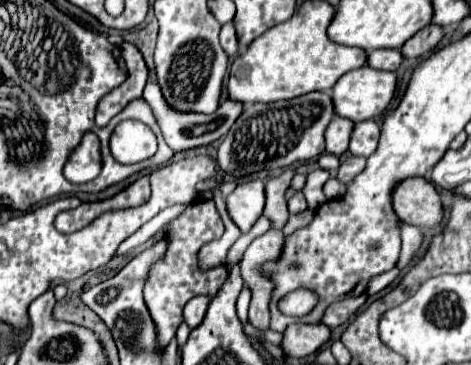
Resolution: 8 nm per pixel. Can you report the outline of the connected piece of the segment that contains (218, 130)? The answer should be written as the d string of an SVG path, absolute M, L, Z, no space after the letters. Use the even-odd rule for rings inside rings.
M148 82L146 88L144 88L144 100L150 104L154 116L156 116L156 122L162 130L162 136L166 140L166 144L178 152L178 150L188 150L188 148L194 148L194 146L202 146L202 144L210 144L214 140L218 140L220 136L226 136L226 132L232 128L234 120L238 120L240 112L242 112L242 104L236 104L236 102L224 102L212 116L204 116L204 114L198 114L198 112L178 112L176 108L170 108L170 104L166 104L160 88L156 82Z

